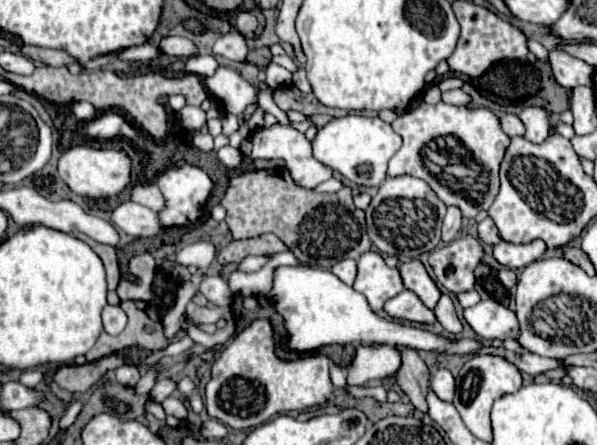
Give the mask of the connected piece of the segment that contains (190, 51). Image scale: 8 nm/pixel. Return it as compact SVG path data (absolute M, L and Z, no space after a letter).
M167 36L161 40L159 44L161 52L165 54L171 54L171 56L187 56L187 58L195 58L199 52L197 52L197 46L189 40L189 38L181 38L181 36Z

